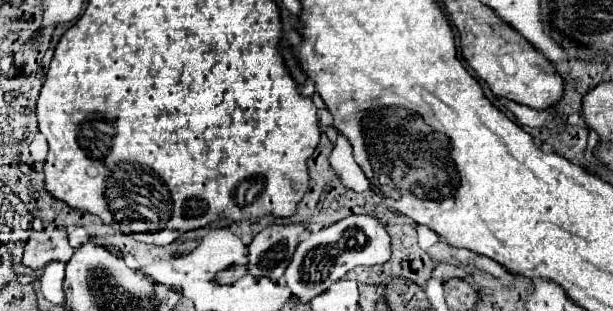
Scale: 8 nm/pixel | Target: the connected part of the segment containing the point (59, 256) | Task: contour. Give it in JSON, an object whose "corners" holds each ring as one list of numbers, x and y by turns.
{"corners":[[28,239,24,247,22,263,32,269,42,269,50,261,68,261,74,249,68,245,68,239]]}

